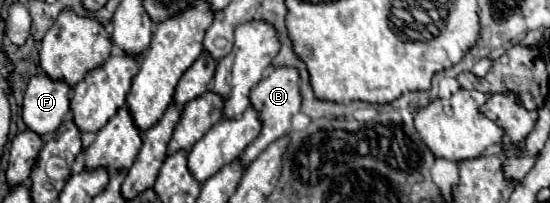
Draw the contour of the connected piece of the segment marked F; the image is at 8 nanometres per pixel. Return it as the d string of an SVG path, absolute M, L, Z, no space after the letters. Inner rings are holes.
M48 74L30 78L22 118L30 130L44 136L54 132L70 110L70 86L64 80L52 80Z

